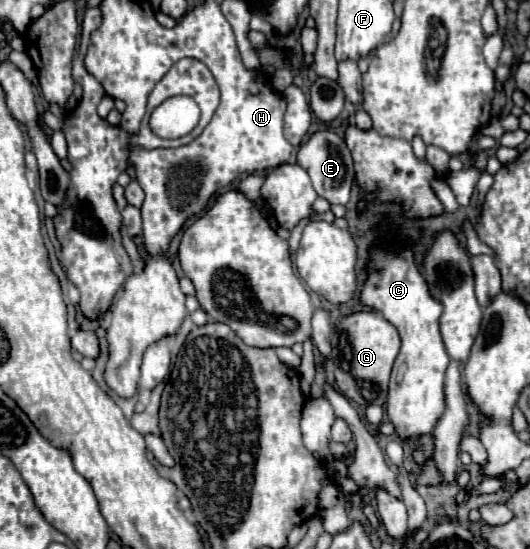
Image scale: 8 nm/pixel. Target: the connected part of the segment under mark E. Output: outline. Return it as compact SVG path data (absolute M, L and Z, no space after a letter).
M322 130L310 136L298 150L298 164L308 172L316 194L326 198L332 206L346 204L350 200L350 188L354 182L354 166L352 166L350 150L338 134L330 130Z

